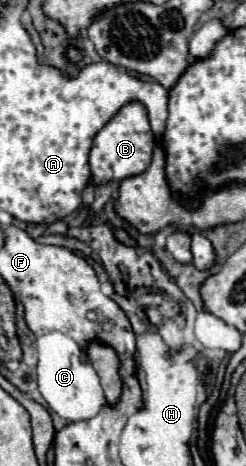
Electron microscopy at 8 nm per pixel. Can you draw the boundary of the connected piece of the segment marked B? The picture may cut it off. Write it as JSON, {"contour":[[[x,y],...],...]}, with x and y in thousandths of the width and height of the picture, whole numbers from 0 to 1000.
{"contour":[[[520,221],[496,230],[463,255],[382,294],[382,315],[366,328],[366,363],[374,363],[374,393],[415,397],[439,388],[496,388],[545,376],[569,376],[610,358],[626,320],[626,290],[610,281],[602,247],[585,225]]]}

